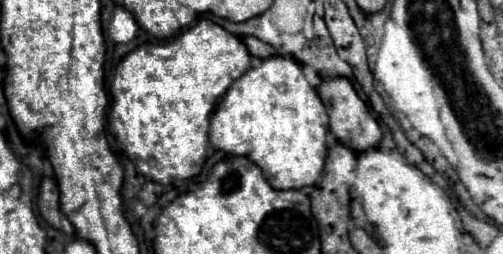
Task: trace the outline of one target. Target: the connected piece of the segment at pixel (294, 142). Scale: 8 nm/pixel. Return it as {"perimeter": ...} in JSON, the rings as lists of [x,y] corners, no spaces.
{"perimeter":[[[271,56],[237,78],[211,116],[209,142],[233,156],[247,156],[263,170],[275,190],[313,186],[327,155],[327,110],[317,90],[305,80],[295,58]]]}

